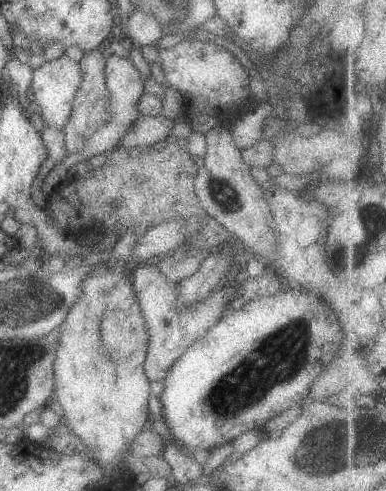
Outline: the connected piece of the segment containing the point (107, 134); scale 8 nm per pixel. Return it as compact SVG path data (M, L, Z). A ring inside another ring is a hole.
M111 54L104 63L104 80L106 90L108 91L107 101L109 101L109 111L111 111L111 121L101 127L95 135L90 135L88 140L84 143L81 151L75 156L75 160L88 159L101 152L109 152L115 148L115 143L120 141L119 135L124 133L138 117L138 99L143 93L142 77L139 75L137 69L131 64L127 54Z

